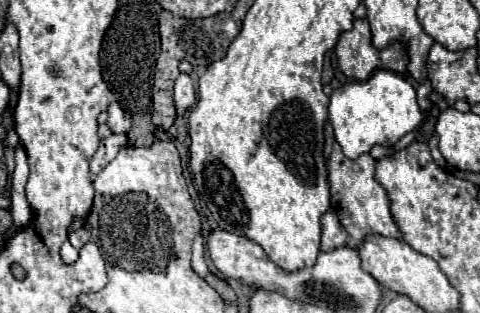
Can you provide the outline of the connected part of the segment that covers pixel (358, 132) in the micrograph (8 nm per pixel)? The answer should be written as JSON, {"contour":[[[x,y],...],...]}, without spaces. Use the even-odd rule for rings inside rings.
{"contour":[[[377,70],[367,82],[351,82],[331,94],[329,120],[343,154],[349,160],[357,160],[377,144],[393,146],[407,132],[415,130],[423,116],[417,106],[415,88],[407,80],[391,70]]]}

